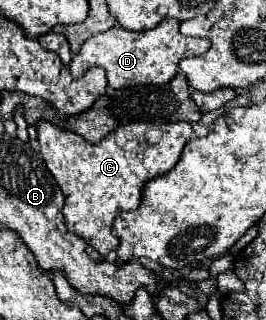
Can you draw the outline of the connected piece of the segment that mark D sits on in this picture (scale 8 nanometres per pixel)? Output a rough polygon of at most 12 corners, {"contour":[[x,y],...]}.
{"contour":[[176,19],[92,35],[72,77],[106,69],[112,89],[164,85],[184,57],[210,49]]}

